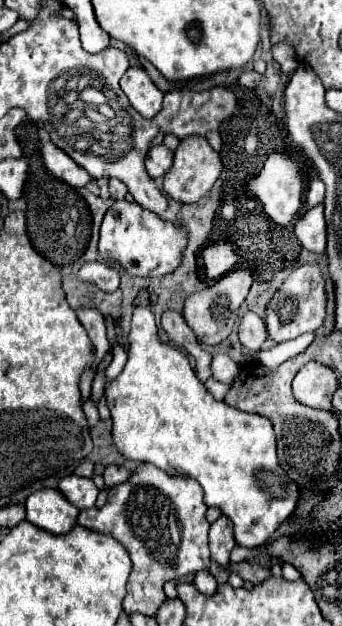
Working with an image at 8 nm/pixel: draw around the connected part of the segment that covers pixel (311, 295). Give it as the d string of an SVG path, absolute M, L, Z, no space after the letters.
M301 266L283 284L283 288L273 296L267 308L267 332L275 342L285 342L297 338L305 332L315 332L325 318L325 280L317 266Z

